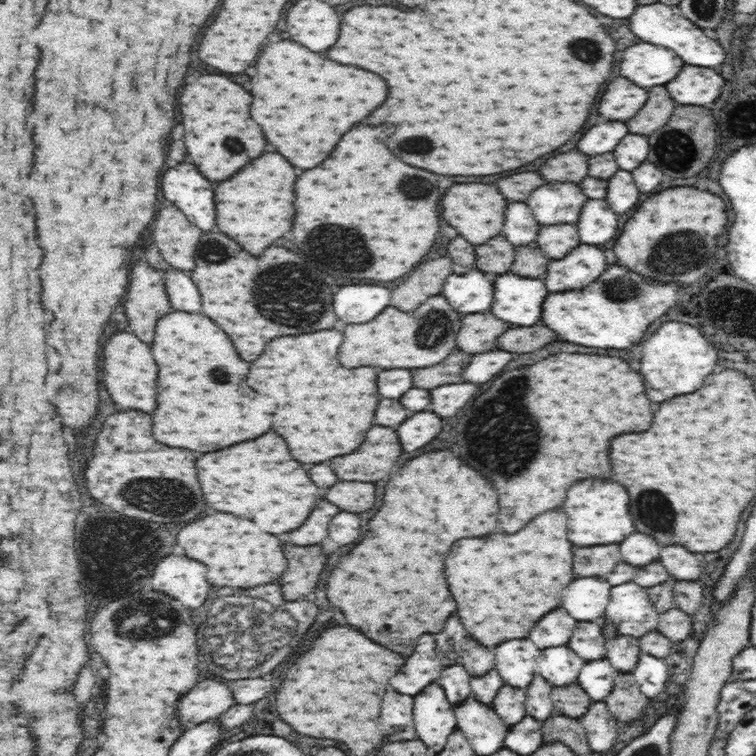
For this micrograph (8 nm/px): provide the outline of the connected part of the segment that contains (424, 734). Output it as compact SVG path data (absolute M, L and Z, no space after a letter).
M430 683L413 697L418 738L434 752L444 750L448 735L457 728L454 706L438 683Z

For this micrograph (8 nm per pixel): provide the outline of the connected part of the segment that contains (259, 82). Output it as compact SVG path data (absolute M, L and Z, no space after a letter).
M280 40L264 46L254 68L256 76L250 78L252 84L250 92L254 98L250 106L252 110L250 116L256 124L262 126L266 140L276 148L276 152L280 152L290 164L304 170L310 170L318 166L324 158L328 158L328 154L338 144L342 134L346 134L354 124L366 118L388 96L388 86L380 76L356 66L340 66L338 62L314 54L308 48L300 46L298 42L290 40Z

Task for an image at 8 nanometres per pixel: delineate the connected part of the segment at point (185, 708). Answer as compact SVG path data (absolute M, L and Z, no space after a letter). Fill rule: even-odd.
M206 675L205 678L210 678L210 680L201 680L200 678L200 681L202 682L198 682L198 684L196 684L196 686L186 694L186 696L182 696L180 702L178 702L178 720L180 720L184 726L188 726L188 728L196 726L202 722L214 721L220 718L222 714L225 714L229 708L235 704L234 695L232 695L230 687L226 686L226 680L224 680L224 678L215 679L212 675L210 675L210 677L207 677Z

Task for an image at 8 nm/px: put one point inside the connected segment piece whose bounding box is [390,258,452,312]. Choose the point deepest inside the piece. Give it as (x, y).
(426, 281)

